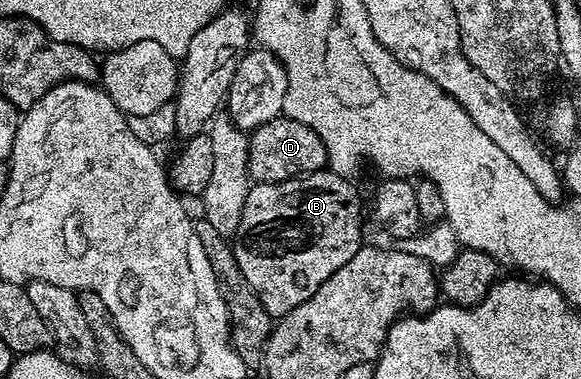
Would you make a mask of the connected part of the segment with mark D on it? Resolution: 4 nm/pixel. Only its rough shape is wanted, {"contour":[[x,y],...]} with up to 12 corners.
{"contour":[[284,114],[248,133],[249,178],[294,180],[329,163],[325,143]]}

